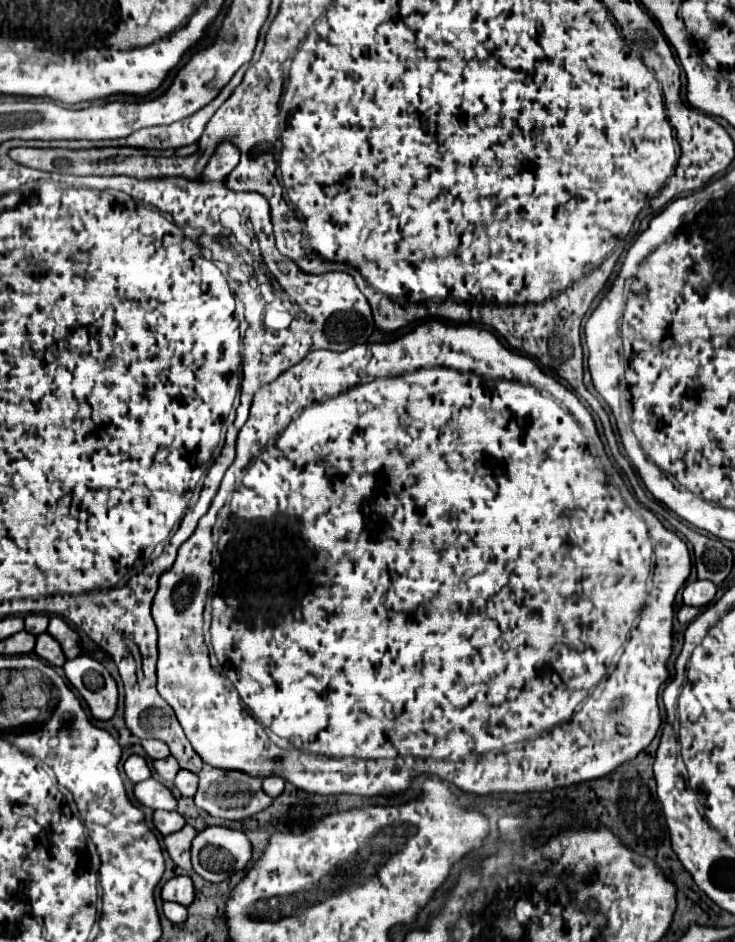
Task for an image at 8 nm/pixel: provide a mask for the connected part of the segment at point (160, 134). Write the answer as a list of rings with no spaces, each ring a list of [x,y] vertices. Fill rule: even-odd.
[[[241,67],[232,77],[231,81],[229,81],[209,105],[203,107],[203,109],[200,109],[197,113],[191,115],[191,117],[187,117],[187,119],[183,119],[183,121],[179,121],[179,123],[171,123],[171,125],[167,125],[167,127],[139,129],[139,131],[135,131],[131,137],[115,139],[115,141],[7,141],[5,145],[7,145],[7,147],[33,147],[33,145],[35,145],[35,147],[67,147],[67,149],[121,147],[121,145],[129,145],[129,147],[147,147],[147,149],[177,149],[177,147],[183,147],[183,145],[191,145],[191,143],[195,143],[195,141],[201,137],[201,133],[203,133],[203,129],[205,129],[205,125],[207,125],[213,113],[215,113],[215,111],[217,111],[217,109],[229,98],[231,93],[233,93],[233,89],[241,83],[246,70],[246,67]]]

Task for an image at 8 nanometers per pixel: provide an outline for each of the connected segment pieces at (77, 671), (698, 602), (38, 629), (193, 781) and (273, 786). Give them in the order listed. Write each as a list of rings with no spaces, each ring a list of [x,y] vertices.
[[[79,655],[63,665],[67,679],[87,701],[95,719],[107,721],[117,711],[119,691],[109,671],[91,655]]]
[[[693,581],[693,583],[687,583],[687,587],[683,589],[683,601],[685,605],[695,605],[695,607],[705,607],[713,601],[717,593],[717,587],[715,583],[711,581]]]
[[[27,615],[25,631],[33,633],[33,635],[41,635],[47,631],[47,623],[49,623],[49,615]]]
[[[181,769],[177,779],[175,779],[175,785],[177,785],[177,789],[181,791],[183,797],[193,797],[197,787],[199,787],[199,777],[195,773],[187,771],[187,769]]]
[[[267,777],[263,779],[263,791],[271,797],[279,797],[285,789],[285,781],[281,777]]]

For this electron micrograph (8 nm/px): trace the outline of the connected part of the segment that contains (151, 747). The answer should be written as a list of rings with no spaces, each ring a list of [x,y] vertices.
[[[147,739],[147,741],[141,741],[143,743],[143,749],[147,751],[147,755],[151,759],[165,759],[171,755],[169,747],[163,743],[163,741],[157,741],[157,739]]]

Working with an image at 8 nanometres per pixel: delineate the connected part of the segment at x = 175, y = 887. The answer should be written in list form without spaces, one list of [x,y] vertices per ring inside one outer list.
[[[173,877],[171,881],[165,883],[161,897],[163,897],[163,901],[177,901],[177,903],[189,907],[195,899],[195,887],[193,887],[191,877]]]

